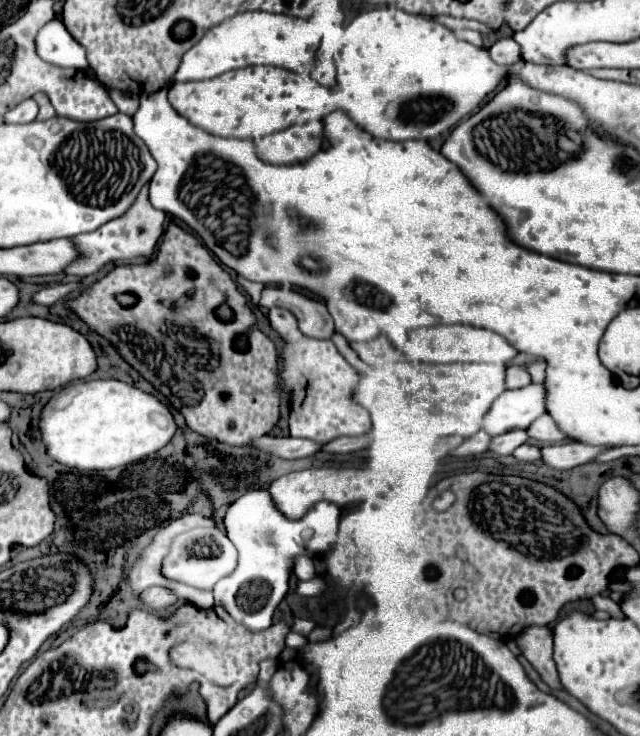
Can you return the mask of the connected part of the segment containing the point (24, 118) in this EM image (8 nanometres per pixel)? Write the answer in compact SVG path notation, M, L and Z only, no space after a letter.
M25 100L21 102L17 108L9 110L5 114L5 122L13 122L13 124L25 124L25 122L33 122L37 118L37 102L35 100Z

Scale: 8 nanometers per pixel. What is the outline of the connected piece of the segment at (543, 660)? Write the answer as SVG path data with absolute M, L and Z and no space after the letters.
M529 626L519 636L515 636L515 644L519 646L521 654L527 658L527 662L539 672L543 682L547 682L551 688L561 688L559 676L555 670L555 662L551 658L553 654L553 636L547 626Z

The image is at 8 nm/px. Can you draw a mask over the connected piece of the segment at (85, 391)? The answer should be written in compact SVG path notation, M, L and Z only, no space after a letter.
M87 380L61 388L43 408L39 428L49 454L79 470L107 470L137 462L167 446L177 432L167 404L121 380Z

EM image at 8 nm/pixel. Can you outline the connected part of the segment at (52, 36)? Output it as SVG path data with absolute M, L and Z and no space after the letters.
M53 20L39 30L37 52L43 60L62 68L78 70L88 67L85 48L73 40L61 20Z

